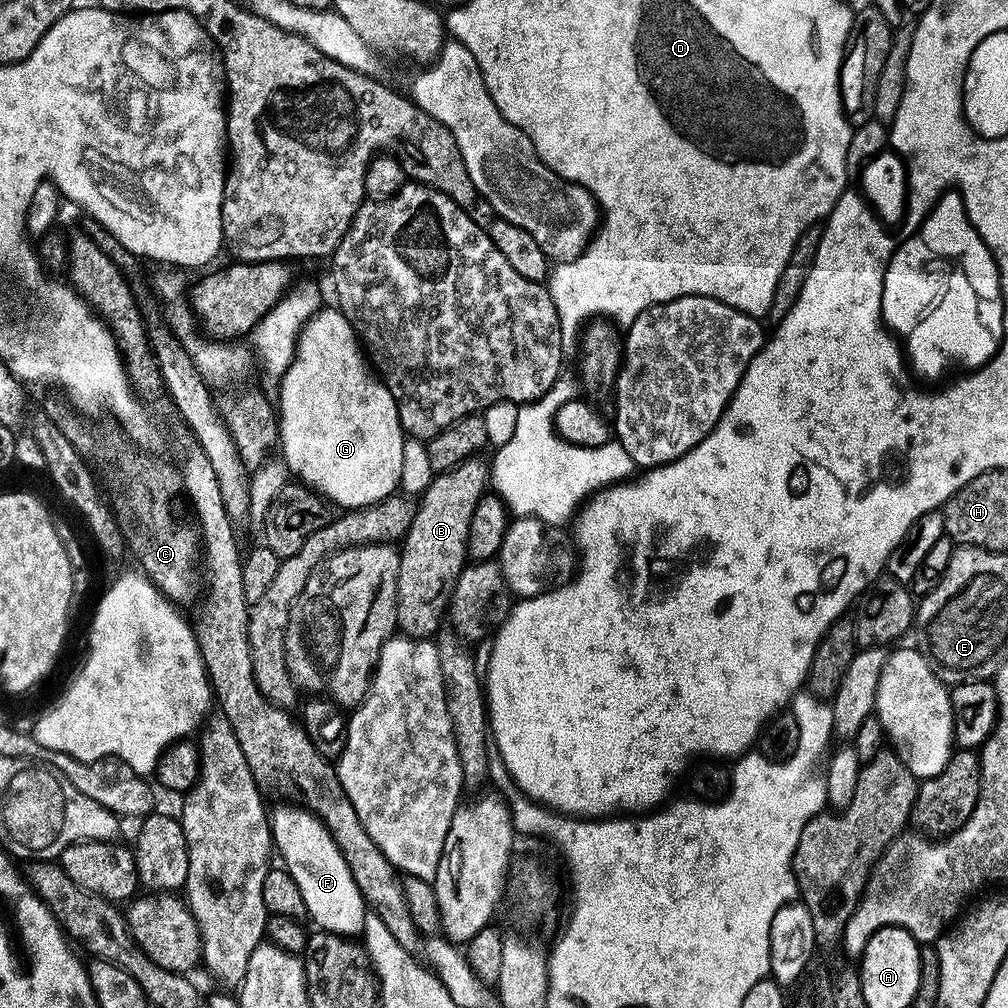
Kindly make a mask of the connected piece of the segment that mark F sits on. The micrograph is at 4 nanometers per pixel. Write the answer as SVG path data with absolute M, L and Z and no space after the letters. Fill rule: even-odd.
M284 802L281 808L271 809L270 827L272 829L272 842L275 851L282 859L283 867L288 869L290 878L298 882L298 890L302 890L302 902L306 902L308 911L307 919L316 923L317 929L326 932L337 932L340 936L356 938L364 931L364 918L366 915L366 905L354 878L350 874L350 866L346 862L344 855L340 853L340 848L334 842L334 838L329 834L327 826L307 807L297 806L292 802Z

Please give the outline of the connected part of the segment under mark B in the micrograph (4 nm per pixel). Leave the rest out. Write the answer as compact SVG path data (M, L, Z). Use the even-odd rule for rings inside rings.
M484 458L464 460L450 470L433 475L428 488L419 497L414 522L410 522L410 530L404 535L403 541L399 545L400 565L398 566L398 582L396 583L396 626L403 635L413 636L415 640L427 640L435 637L436 633L440 631L446 620L452 591L458 582L458 574L462 574L468 560L470 518L474 518L478 498L482 498L490 488L489 461L480 459Z

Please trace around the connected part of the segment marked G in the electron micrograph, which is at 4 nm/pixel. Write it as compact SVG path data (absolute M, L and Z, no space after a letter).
M321 307L304 323L293 360L278 387L279 394L278 448L297 481L318 490L325 501L341 504L344 510L377 504L399 489L406 433L400 425L398 406L376 375L356 331L335 307Z

